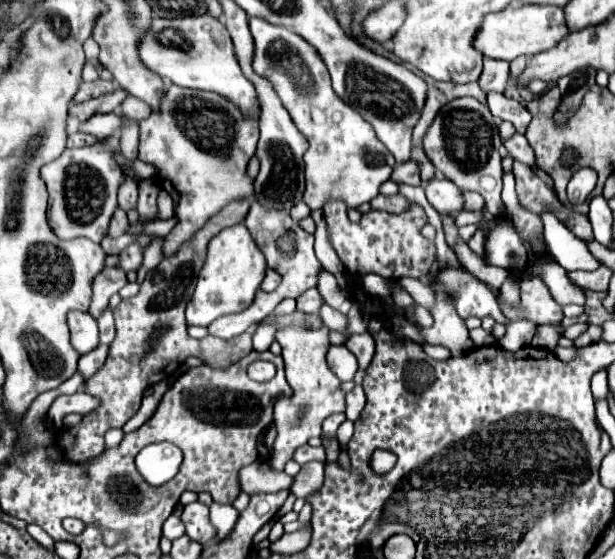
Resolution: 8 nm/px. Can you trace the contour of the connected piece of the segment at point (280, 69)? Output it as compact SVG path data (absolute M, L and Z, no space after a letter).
M251 18L249 28L255 42L253 70L273 84L293 124L309 142L305 152L305 204L311 210L321 210L329 200L341 200L349 208L357 208L373 200L397 164L393 154L377 140L371 124L333 92L329 70L307 40L261 18Z

